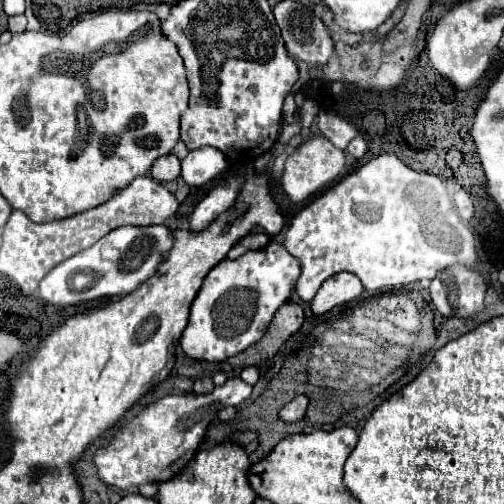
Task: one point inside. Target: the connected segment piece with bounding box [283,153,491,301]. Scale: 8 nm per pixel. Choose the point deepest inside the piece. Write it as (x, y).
(416, 233)

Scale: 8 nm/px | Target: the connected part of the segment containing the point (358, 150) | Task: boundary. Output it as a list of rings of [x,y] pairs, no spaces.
[[[357,135],[357,137],[347,145],[347,153],[351,153],[355,159],[361,159],[365,151],[367,151],[367,143],[365,143],[365,139],[363,139],[361,135]]]

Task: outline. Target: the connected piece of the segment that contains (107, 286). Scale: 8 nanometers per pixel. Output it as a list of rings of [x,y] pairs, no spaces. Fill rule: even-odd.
[[[117,227],[115,231],[109,231],[99,243],[89,247],[87,251],[81,251],[79,255],[73,255],[71,259],[59,263],[53,267],[43,281],[39,283],[39,295],[53,303],[53,305],[75,305],[83,301],[93,301],[99,297],[123,297],[131,291],[135,291],[143,281],[151,279],[159,265],[163,263],[167,251],[173,247],[173,231],[163,227]],[[111,245],[119,251],[117,259],[105,259],[103,247]]]

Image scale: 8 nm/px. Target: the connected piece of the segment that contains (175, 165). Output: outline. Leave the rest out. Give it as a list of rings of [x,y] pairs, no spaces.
[[[173,153],[159,157],[151,167],[151,177],[161,183],[177,179],[179,173],[181,173],[181,161]]]

